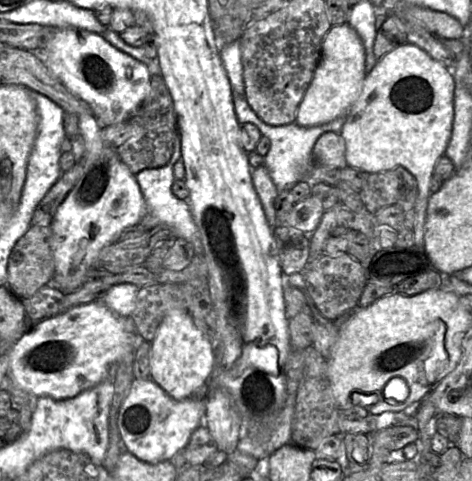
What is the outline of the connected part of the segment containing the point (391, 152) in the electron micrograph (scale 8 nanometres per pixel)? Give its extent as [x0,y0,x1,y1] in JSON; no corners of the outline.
[340,43,455,247]

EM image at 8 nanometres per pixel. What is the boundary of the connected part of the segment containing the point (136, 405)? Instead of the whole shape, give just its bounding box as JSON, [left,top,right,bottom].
[117,378,205,464]

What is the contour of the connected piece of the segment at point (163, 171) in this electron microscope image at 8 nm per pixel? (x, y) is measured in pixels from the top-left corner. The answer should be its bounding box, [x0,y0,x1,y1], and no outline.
[135,131,204,255]

